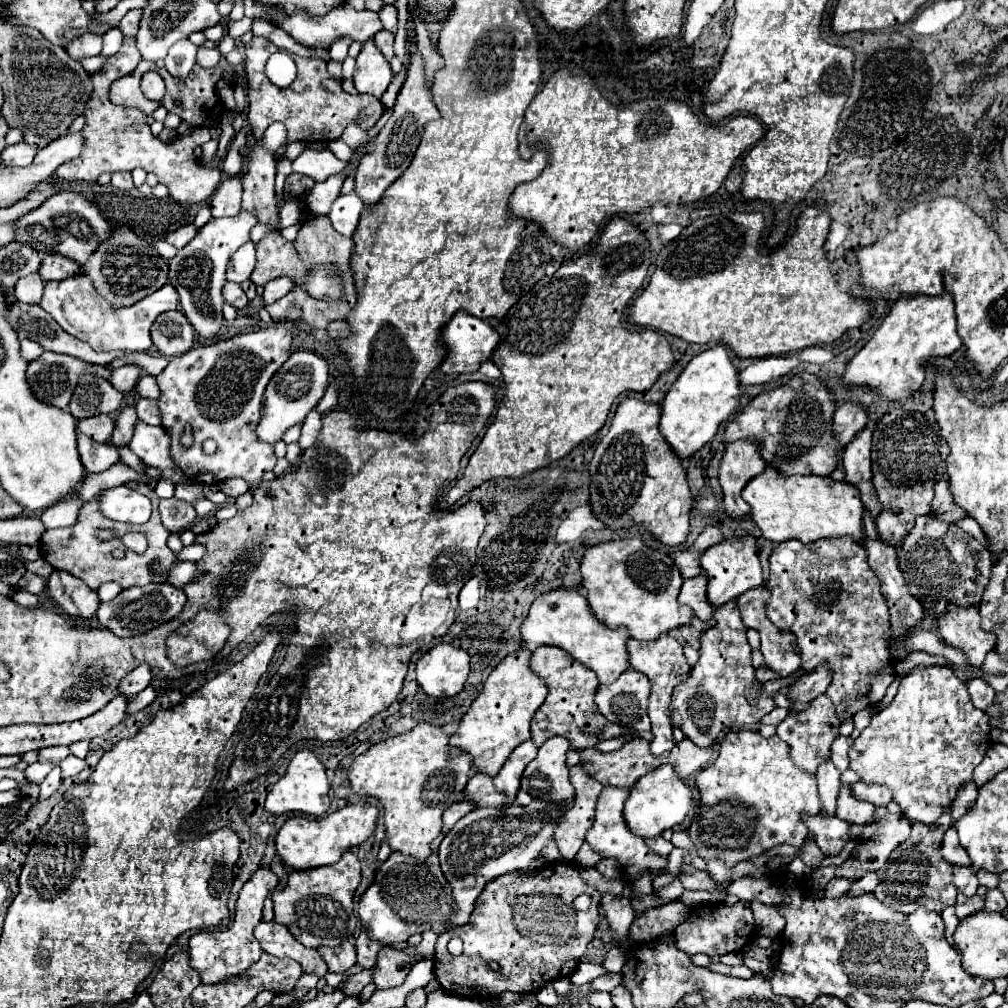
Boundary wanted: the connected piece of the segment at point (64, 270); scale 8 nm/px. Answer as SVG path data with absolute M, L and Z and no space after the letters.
M46 256L42 260L42 266L40 266L38 274L42 276L44 282L50 282L50 280L64 280L64 278L76 276L78 270L80 270L80 266L76 262L70 262L68 258Z

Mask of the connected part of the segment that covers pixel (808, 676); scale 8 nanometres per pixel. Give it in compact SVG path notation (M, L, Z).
M824 662L820 664L818 668L814 668L812 672L804 672L796 684L792 686L788 698L792 698L796 704L792 706L792 712L798 712L798 710L804 710L806 704L816 698L818 694L826 692L830 680L832 680L832 670L830 670L830 664Z

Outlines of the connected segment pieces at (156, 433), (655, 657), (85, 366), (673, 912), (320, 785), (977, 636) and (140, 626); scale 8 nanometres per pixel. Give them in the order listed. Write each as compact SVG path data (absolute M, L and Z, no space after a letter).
M138 420L128 448L146 466L160 470L162 472L160 476L164 480L172 480L174 484L188 480L186 472L182 472L182 468L174 462L174 458L170 454L170 436L162 426L150 426L150 424L144 424L142 420Z
M660 634L656 640L628 640L628 654L630 654L630 666L642 674L648 676L650 684L652 684L652 692L650 692L650 700L648 700L648 716L652 720L652 734L654 740L650 742L650 754L658 756L668 752L676 742L672 738L672 724L670 724L670 696L674 686L678 686L680 682L684 682L684 678L690 672L690 666L682 654L682 646L676 638L672 638L670 634Z
M44 352L40 358L32 360L28 364L28 370L26 370L26 380L30 384L30 390L32 394L44 402L44 404L50 404L50 406L56 406L60 410L66 410L68 404L70 404L70 398L76 390L76 384L80 380L82 374L92 374L92 376L98 376L98 378L104 378L108 380L110 374L112 374L112 368L108 366L96 366L96 364L90 364L90 362L84 362L84 360L78 360L74 356L66 356L66 354L56 354L56 352Z
M670 902L658 908L652 908L644 914L636 914L629 929L632 940L650 942L664 934L672 934L678 924L686 920L686 904Z
M302 750L298 752L286 774L272 786L268 798L266 798L266 810L272 814L286 814L286 812L302 812L308 816L322 816L328 812L330 808L330 780L326 776L326 768L322 766L322 762L316 758L316 754L312 750Z
M950 602L948 610L938 616L938 630L946 642L966 650L966 658L974 666L982 666L986 654L996 646L996 636L980 626L978 606L958 606Z
M164 582L164 584L146 584L146 586L136 586L136 588L126 588L118 594L118 598L110 600L110 602L102 602L96 616L100 620L100 624L108 630L112 630L118 638L128 638L128 636L136 636L136 634L144 634L152 628L158 628L162 624L166 624L168 620L176 618L182 608L186 604L186 594Z

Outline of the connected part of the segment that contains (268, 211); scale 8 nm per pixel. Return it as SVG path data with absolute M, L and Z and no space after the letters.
M274 122L266 128L262 140L256 140L254 146L250 146L248 154L244 156L246 160L246 172L242 174L242 184L244 184L244 196L242 196L242 210L250 210L258 214L258 222L264 222L272 228L278 226L278 210L276 210L276 192L274 192L274 176L276 176L276 152L286 144L286 126L282 122Z

